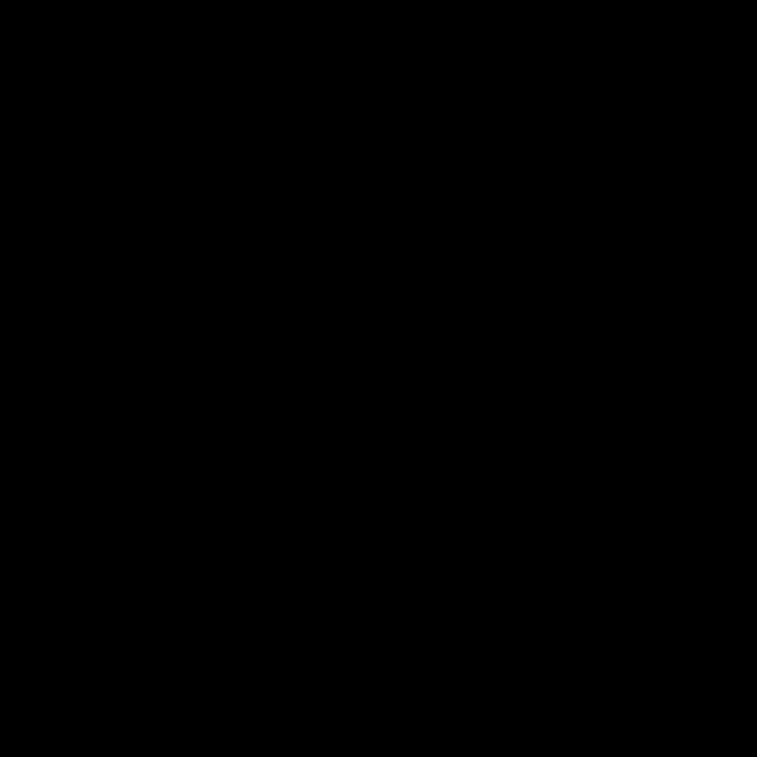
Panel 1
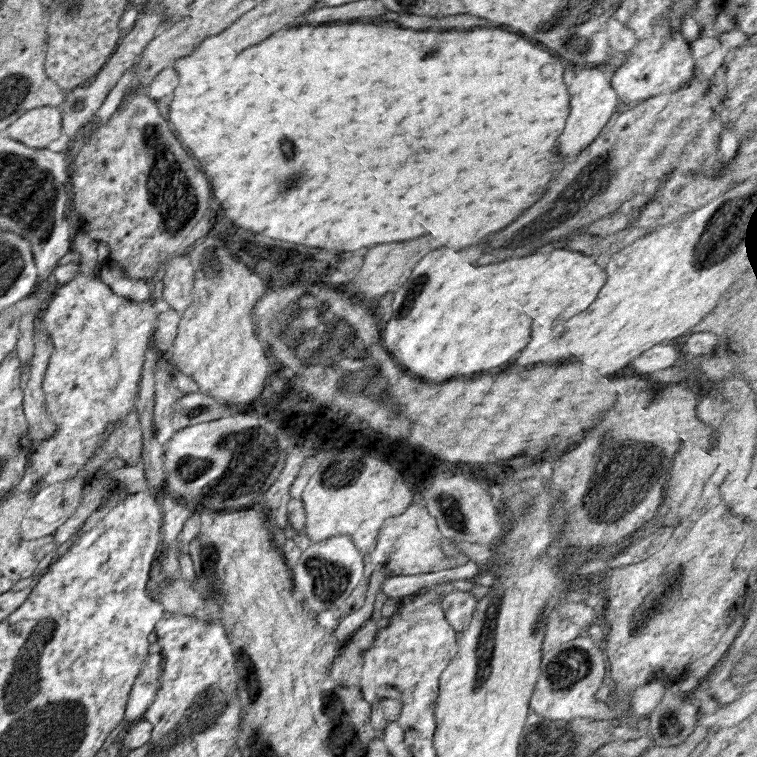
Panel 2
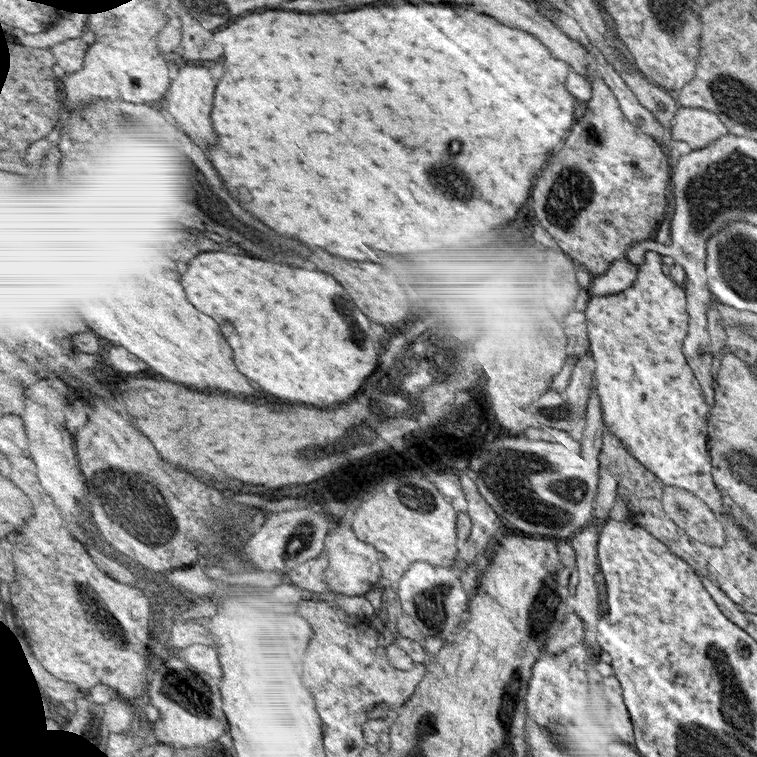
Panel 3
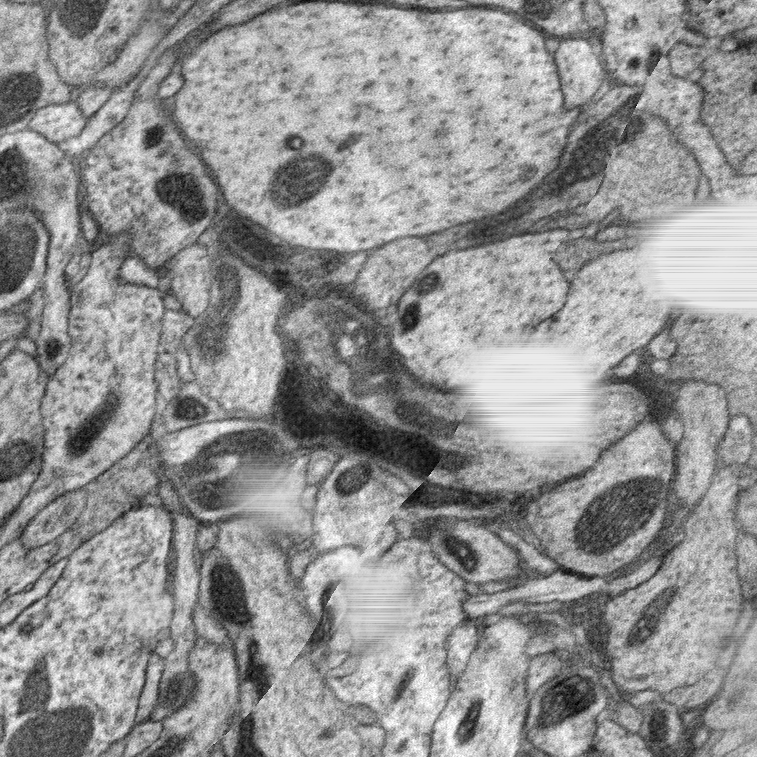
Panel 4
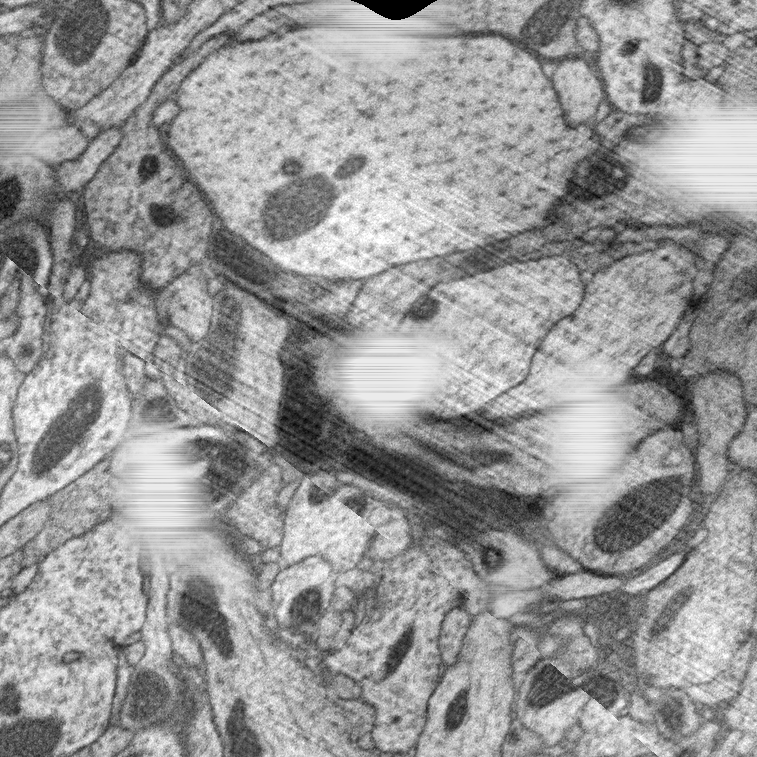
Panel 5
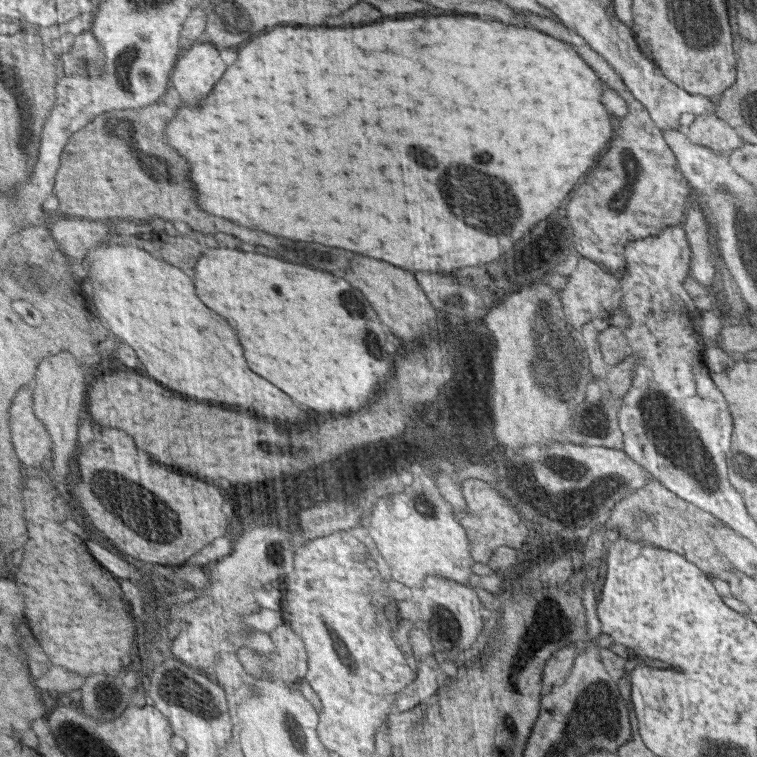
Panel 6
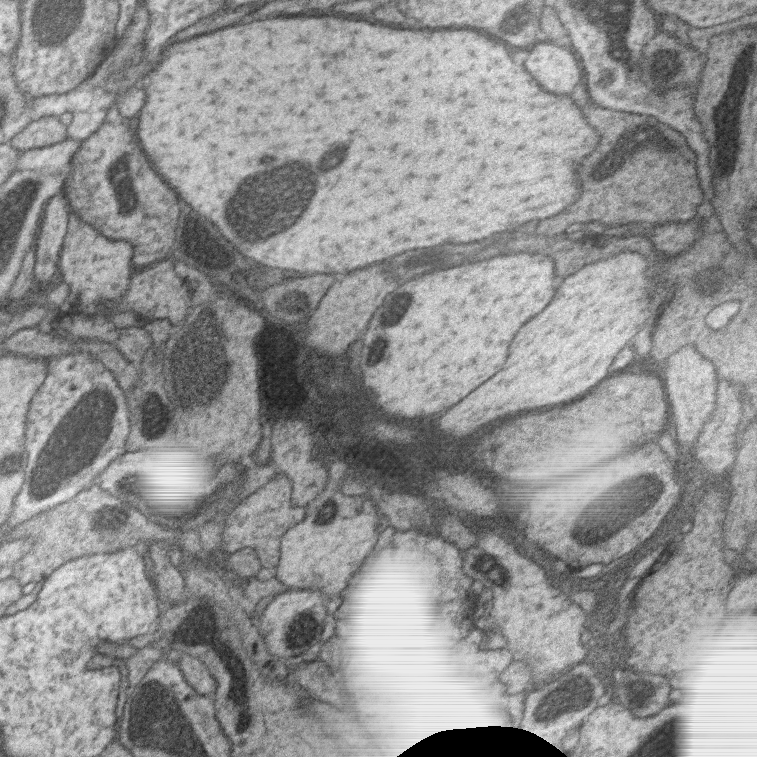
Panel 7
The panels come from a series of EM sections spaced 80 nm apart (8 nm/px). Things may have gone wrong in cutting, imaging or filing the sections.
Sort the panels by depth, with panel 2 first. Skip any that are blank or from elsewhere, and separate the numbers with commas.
2, 3, 4, 5, 6, 7

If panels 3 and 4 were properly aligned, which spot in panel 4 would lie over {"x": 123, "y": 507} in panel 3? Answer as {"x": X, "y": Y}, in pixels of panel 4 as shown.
{"x": 633, "y": 511}

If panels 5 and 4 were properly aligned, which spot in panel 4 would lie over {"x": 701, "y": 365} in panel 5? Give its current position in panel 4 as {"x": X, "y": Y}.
{"x": 678, "y": 368}

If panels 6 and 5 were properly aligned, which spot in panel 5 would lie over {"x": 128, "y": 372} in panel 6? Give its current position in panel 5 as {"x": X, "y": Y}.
{"x": 642, "y": 383}

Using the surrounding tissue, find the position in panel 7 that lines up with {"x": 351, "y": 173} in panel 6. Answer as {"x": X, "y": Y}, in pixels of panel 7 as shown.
{"x": 405, "y": 173}

